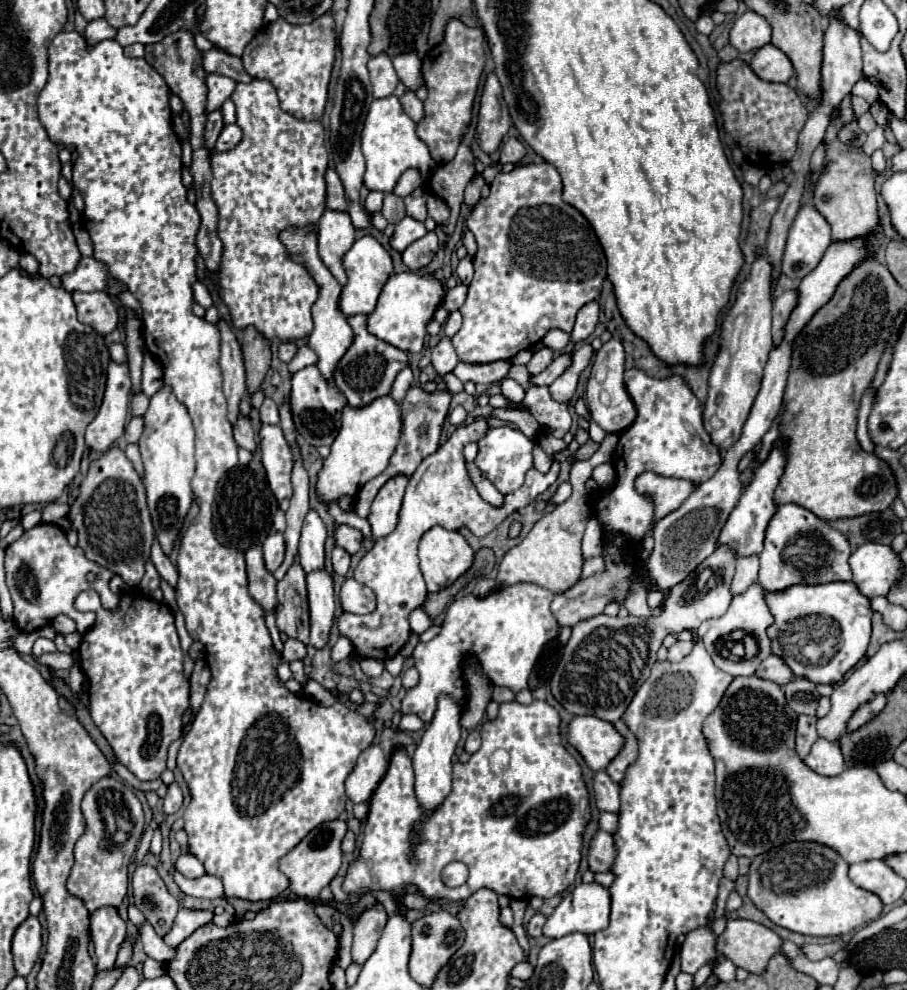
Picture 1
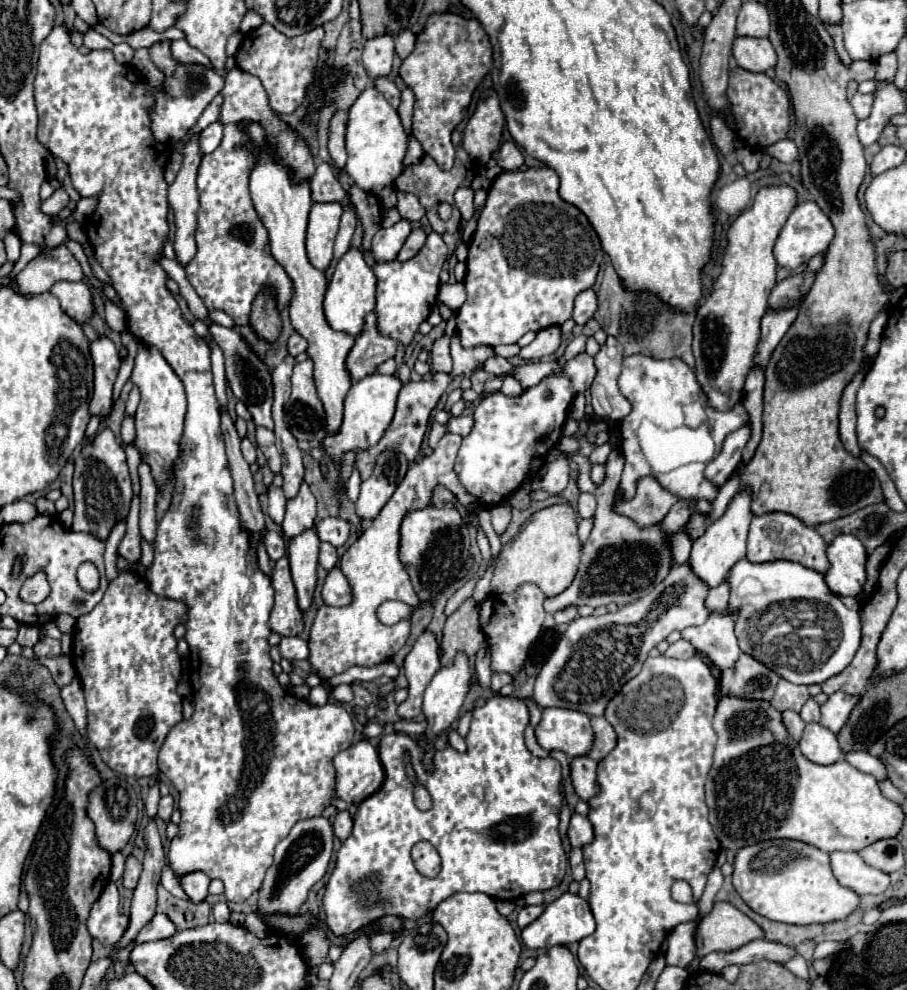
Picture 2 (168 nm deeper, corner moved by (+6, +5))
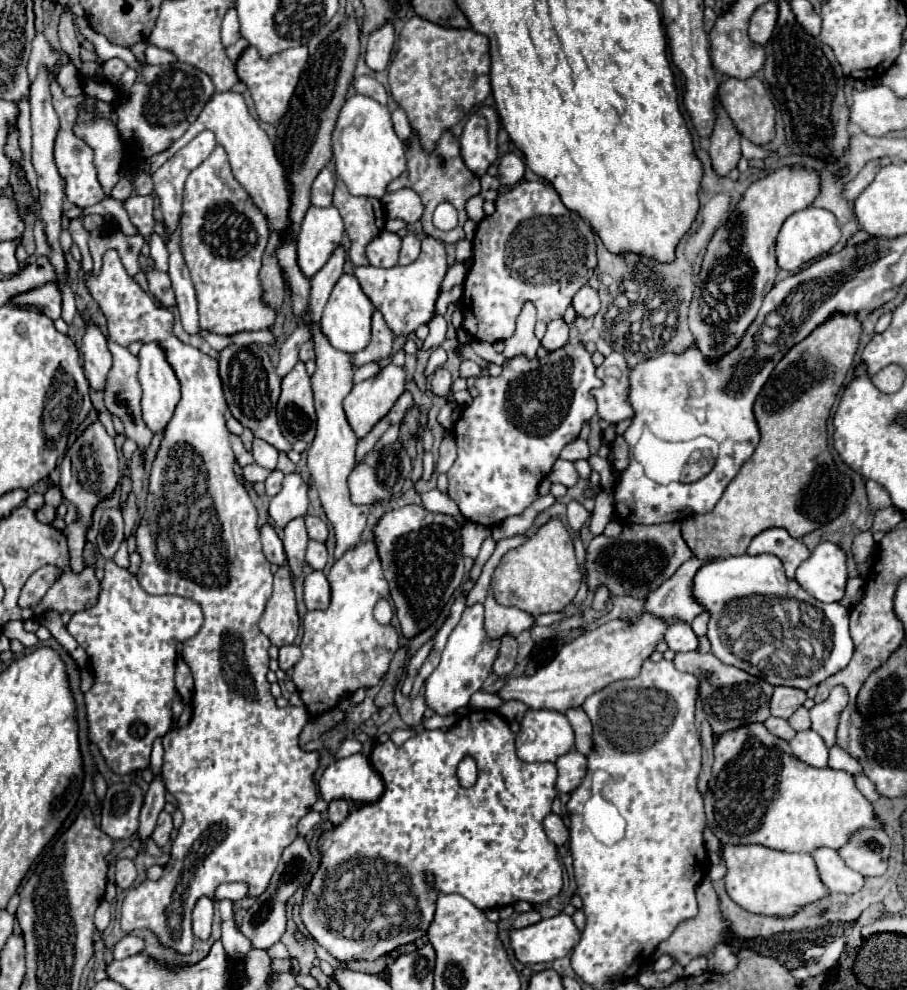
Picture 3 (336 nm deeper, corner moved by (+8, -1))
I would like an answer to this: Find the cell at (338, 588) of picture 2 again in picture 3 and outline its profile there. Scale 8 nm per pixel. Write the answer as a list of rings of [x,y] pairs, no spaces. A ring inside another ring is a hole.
[[[313,571],[305,577],[303,599],[309,611],[325,609],[329,605],[329,583],[321,571]]]

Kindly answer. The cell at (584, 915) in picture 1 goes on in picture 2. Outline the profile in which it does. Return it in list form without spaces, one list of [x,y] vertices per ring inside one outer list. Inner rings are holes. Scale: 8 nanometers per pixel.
[[[567,891],[559,899],[549,903],[537,921],[533,921],[531,925],[527,925],[523,929],[521,939],[531,949],[549,949],[551,945],[571,945],[571,943],[577,943],[583,937],[591,935],[593,931],[595,931],[595,917],[591,913],[589,903],[583,897],[579,897],[577,893]]]

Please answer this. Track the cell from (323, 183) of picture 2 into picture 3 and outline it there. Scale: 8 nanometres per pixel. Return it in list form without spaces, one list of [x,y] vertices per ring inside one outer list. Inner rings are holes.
[[[323,167],[311,185],[311,203],[317,207],[329,207],[333,199],[333,187],[335,187],[333,173],[329,171],[329,167]]]

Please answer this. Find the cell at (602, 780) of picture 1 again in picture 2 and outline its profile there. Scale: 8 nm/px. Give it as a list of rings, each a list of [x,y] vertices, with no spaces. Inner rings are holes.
[[[575,757],[571,761],[571,779],[575,785],[575,793],[589,801],[591,797],[599,795],[599,783],[597,783],[597,763],[591,761],[591,757]]]

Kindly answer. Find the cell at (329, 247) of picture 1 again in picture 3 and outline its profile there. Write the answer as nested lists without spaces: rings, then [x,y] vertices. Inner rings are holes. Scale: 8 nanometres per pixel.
[[[335,207],[307,209],[297,237],[297,265],[305,277],[311,279],[329,261],[343,231],[343,219]]]

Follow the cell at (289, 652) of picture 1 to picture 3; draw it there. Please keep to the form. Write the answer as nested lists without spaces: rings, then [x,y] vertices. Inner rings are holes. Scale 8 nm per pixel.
[[[295,645],[281,647],[279,649],[279,669],[283,669],[283,671],[291,669],[299,661],[299,657],[301,657],[301,649],[299,647],[295,647]]]

